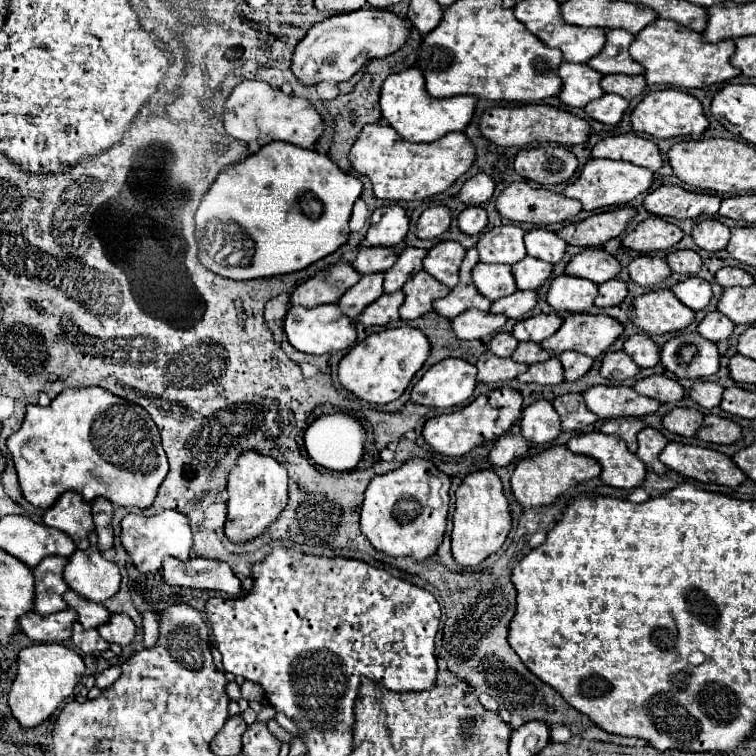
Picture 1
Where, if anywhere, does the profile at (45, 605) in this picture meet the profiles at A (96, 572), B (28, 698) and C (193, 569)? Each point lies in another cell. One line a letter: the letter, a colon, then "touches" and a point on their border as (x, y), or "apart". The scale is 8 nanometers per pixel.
A: touches (63, 576)
B: apart
C: apart

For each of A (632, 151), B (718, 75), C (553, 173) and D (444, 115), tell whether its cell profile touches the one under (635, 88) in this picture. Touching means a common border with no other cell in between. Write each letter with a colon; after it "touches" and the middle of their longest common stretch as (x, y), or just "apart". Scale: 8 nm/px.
A: apart
B: touches (644, 79)
C: apart
D: apart

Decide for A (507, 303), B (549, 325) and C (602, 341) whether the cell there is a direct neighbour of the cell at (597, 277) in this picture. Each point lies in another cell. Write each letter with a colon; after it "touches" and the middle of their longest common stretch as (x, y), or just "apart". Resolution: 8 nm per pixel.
A: apart
B: apart
C: apart

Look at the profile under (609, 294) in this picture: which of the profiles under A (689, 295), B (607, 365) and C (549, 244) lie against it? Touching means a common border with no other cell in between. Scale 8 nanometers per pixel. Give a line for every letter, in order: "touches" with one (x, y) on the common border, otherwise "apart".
A: apart
B: apart
C: apart

